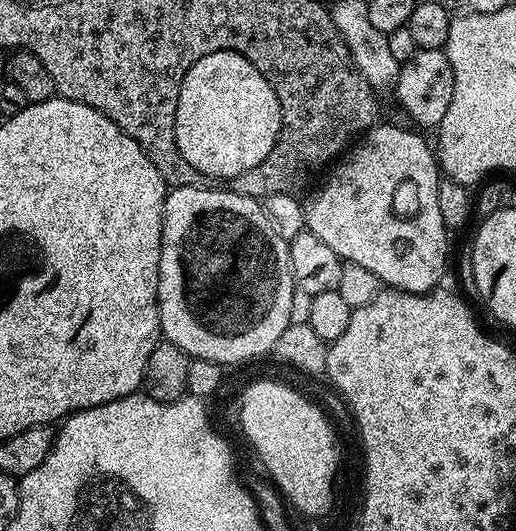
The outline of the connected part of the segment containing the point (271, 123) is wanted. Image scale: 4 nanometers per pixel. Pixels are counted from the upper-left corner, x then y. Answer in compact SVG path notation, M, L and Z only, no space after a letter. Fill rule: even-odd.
M219 50L187 70L175 109L175 143L182 158L210 180L231 180L257 167L276 146L281 104L264 76L240 53Z

